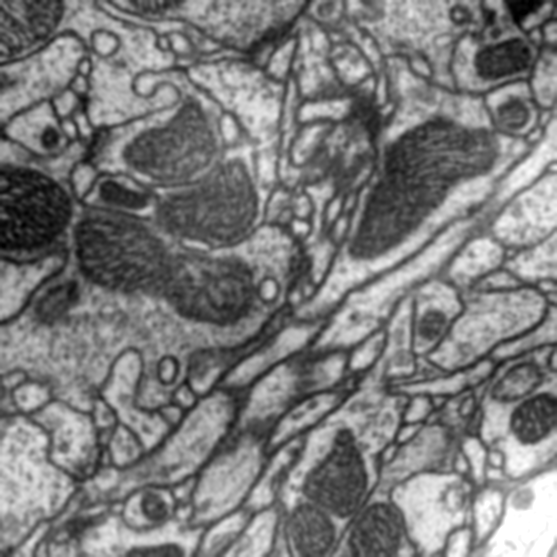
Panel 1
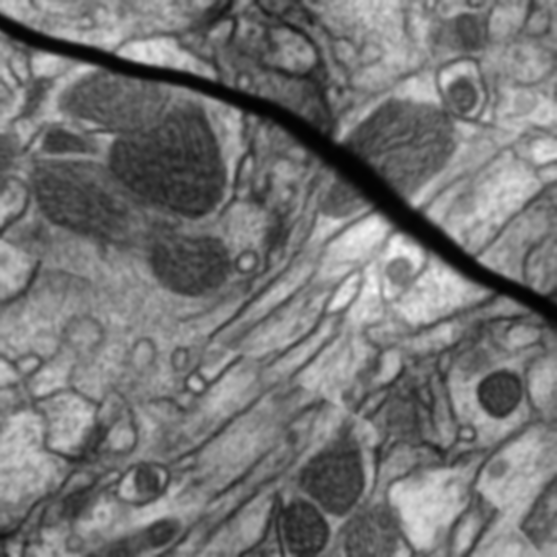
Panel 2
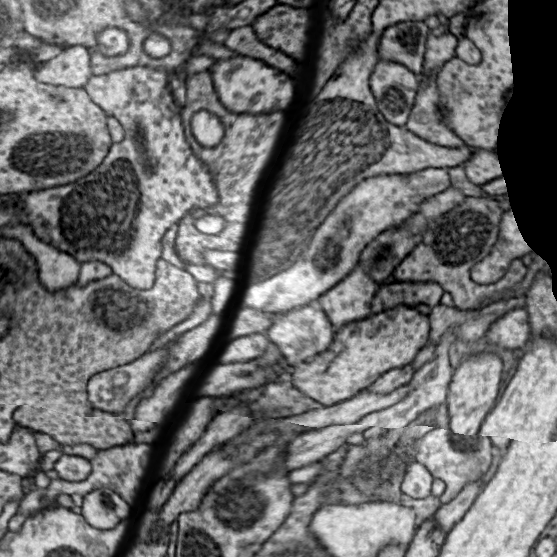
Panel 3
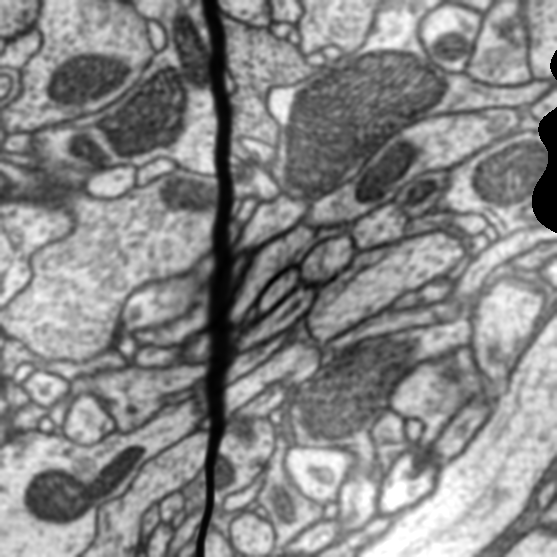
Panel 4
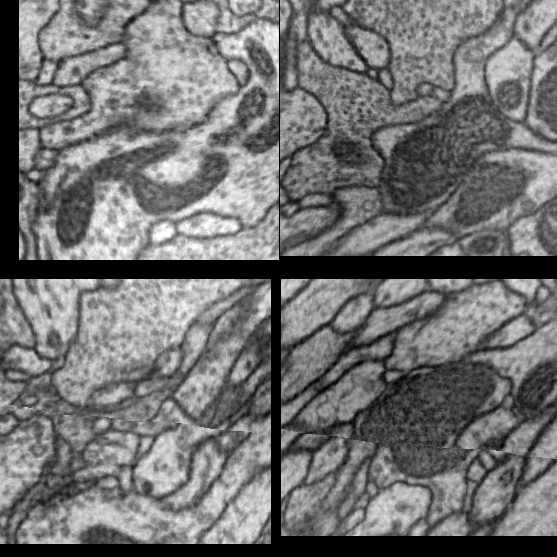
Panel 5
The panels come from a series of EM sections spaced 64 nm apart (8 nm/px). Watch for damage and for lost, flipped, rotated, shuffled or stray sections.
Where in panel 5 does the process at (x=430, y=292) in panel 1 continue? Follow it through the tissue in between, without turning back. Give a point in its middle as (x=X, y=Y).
(x=404, y=285)

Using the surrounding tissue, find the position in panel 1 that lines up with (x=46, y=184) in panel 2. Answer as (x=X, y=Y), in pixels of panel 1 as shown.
(x=90, y=243)

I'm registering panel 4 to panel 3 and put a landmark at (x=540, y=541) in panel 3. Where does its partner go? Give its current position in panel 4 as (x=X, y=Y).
(x=540, y=489)

